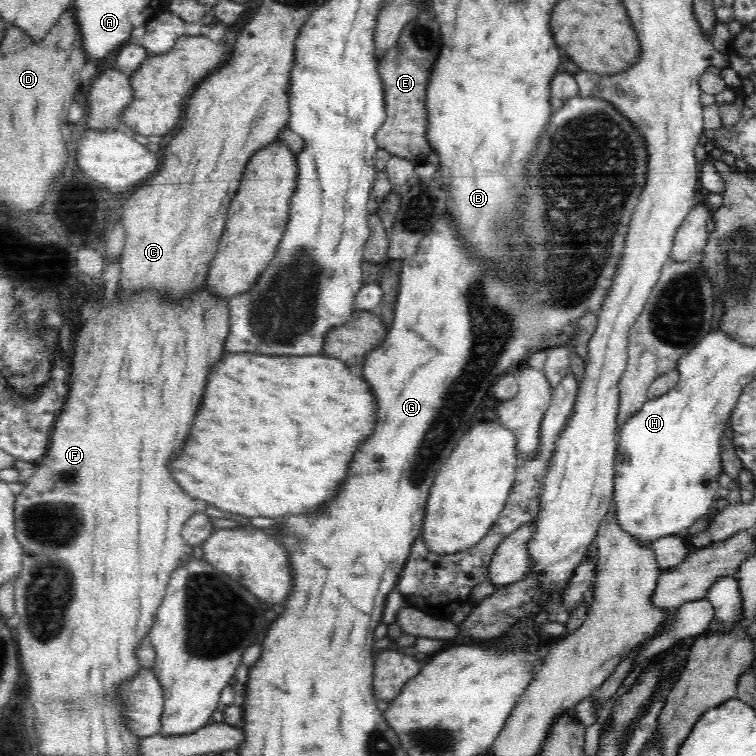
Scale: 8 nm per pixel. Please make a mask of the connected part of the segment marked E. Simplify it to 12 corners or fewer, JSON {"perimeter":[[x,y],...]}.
{"perimeter":[[423,11],[378,60],[377,145],[427,161],[426,90],[438,22]]}

